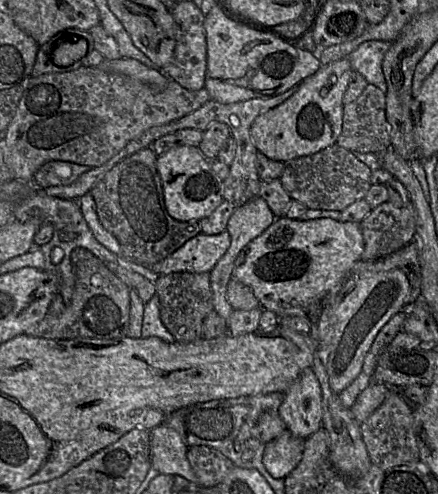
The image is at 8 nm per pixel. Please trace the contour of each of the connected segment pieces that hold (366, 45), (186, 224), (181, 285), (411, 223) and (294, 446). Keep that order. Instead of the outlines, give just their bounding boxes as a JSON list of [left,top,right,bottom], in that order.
[[346,40,392,92],[89,148,201,265],[154,272,214,343],[360,202,416,260],[262,430,305,478]]

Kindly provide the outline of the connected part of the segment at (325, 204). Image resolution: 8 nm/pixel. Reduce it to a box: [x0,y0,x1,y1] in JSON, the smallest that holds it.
[279,144,372,211]

